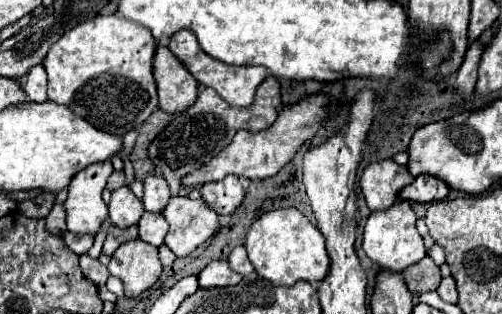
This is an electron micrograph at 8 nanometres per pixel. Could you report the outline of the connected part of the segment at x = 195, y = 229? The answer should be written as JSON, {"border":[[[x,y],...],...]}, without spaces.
{"border":[[[171,197],[163,217],[169,223],[165,245],[177,257],[189,255],[221,229],[219,215],[203,199]]]}

